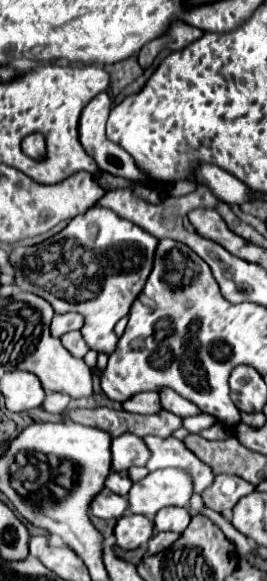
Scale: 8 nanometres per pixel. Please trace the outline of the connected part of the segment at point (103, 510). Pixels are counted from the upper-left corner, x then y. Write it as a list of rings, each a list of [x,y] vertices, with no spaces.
[[[104,488],[96,496],[96,502],[92,502],[90,512],[98,518],[104,518],[104,520],[110,520],[110,518],[118,520],[120,516],[124,516],[126,510],[128,510],[128,498],[120,496],[120,494],[112,494],[108,488]]]

